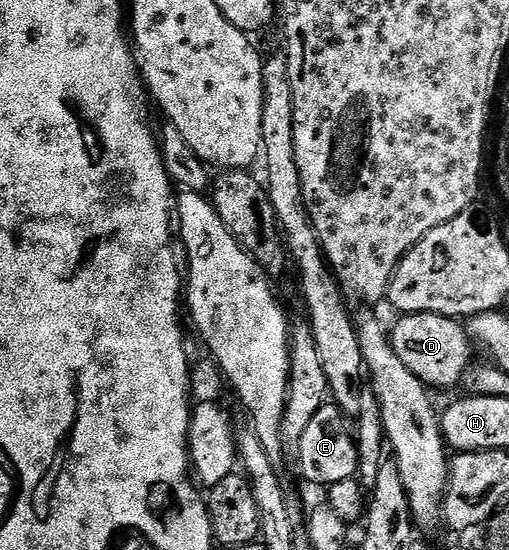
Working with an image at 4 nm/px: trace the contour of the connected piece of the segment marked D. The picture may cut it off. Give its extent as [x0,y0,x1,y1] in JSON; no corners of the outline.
[391,313,475,390]

